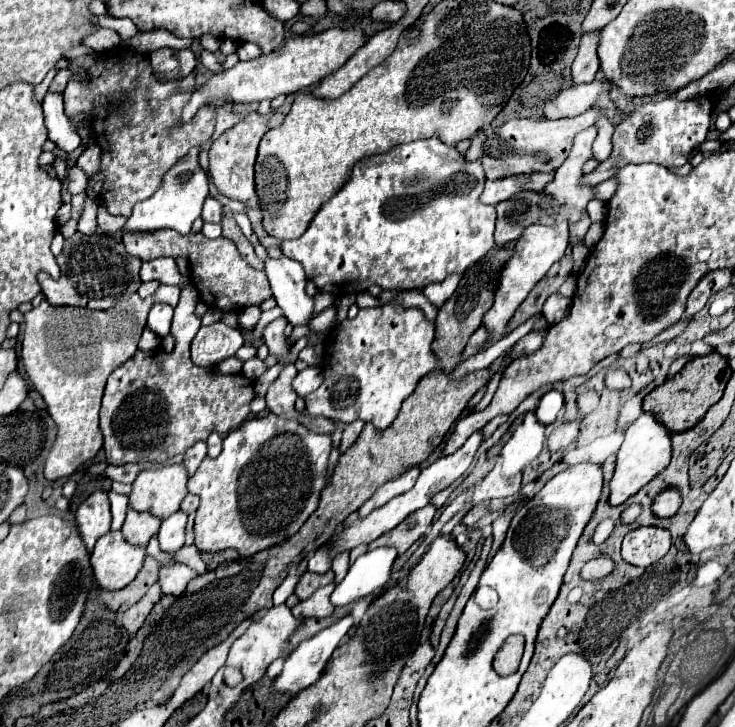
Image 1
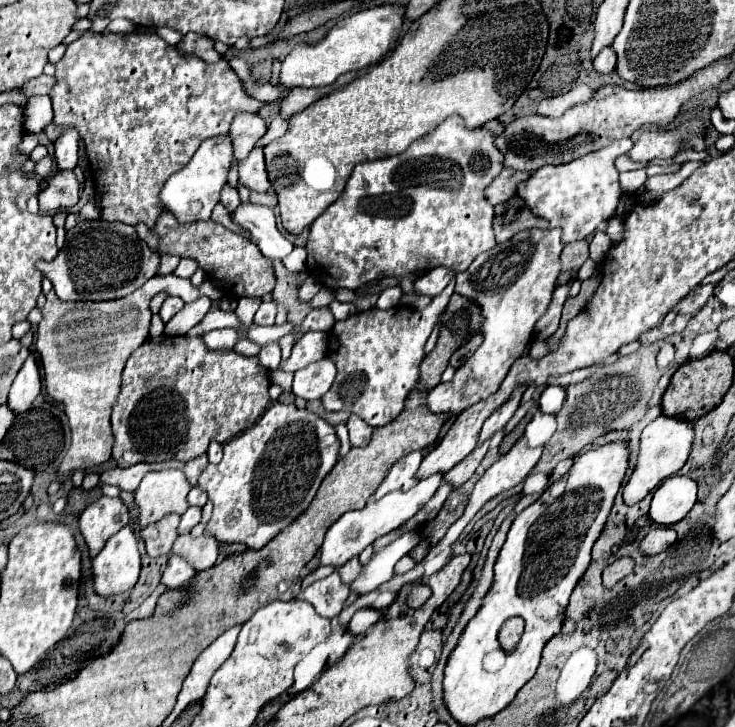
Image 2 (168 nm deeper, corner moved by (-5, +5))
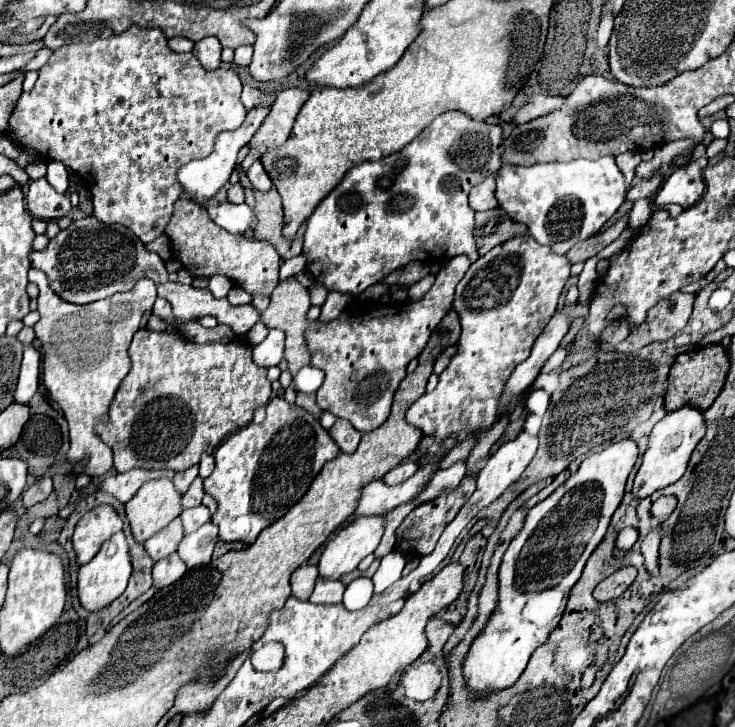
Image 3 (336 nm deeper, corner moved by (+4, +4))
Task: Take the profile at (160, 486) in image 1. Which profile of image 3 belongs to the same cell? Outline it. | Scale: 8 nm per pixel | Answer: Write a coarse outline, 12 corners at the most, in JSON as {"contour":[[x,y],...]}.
{"contour":[[170,478],[148,480],[126,502],[136,542],[180,516]]}

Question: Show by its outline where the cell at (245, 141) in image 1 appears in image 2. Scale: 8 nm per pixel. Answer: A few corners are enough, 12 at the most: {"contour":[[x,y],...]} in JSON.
{"contour":[[263,149],[237,165],[239,181],[251,191],[265,193],[267,179]]}

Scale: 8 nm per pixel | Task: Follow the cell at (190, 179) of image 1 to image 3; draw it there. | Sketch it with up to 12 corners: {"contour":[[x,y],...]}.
{"contour":[[252,108],[244,124],[220,132],[210,156],[180,166],[176,180],[198,204],[226,186],[238,150],[266,118]]}

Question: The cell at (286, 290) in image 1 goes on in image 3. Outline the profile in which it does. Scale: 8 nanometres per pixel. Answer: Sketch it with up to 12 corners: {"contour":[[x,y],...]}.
{"contour":[[246,202],[202,204],[210,218],[228,232],[246,232],[256,224]]}

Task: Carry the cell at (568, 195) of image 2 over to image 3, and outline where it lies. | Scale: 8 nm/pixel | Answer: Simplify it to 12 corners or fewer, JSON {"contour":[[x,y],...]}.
{"contour":[[614,156],[502,166],[496,198],[566,254],[624,202]]}

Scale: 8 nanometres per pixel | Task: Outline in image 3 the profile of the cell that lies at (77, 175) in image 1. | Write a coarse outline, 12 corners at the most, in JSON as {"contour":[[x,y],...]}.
{"contour":[[46,178],[30,182],[26,208],[34,218],[56,220],[72,210]]}

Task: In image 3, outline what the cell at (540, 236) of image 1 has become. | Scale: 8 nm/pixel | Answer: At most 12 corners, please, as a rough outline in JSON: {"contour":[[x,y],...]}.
{"contour":[[516,236],[456,286],[458,352],[406,420],[494,424],[570,262]]}

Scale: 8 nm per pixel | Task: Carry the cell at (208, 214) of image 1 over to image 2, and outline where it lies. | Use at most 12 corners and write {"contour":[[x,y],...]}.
{"contour":[[225,185],[221,203],[229,211],[241,205],[237,189]]}

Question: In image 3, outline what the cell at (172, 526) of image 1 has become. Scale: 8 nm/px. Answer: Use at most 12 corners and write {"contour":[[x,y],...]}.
{"contour":[[206,506],[186,508],[180,514],[184,534],[210,520]]}

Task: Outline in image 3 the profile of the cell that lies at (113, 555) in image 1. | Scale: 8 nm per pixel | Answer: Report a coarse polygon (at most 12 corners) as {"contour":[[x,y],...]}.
{"contour":[[116,532],[78,570],[78,598],[102,610],[126,590],[132,562]]}

